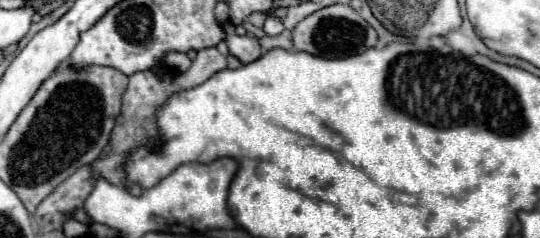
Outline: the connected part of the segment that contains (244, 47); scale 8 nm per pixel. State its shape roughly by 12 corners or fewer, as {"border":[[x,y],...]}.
{"border":[[224,24],[226,44],[242,64],[260,58],[254,36],[238,36],[232,24]]}

